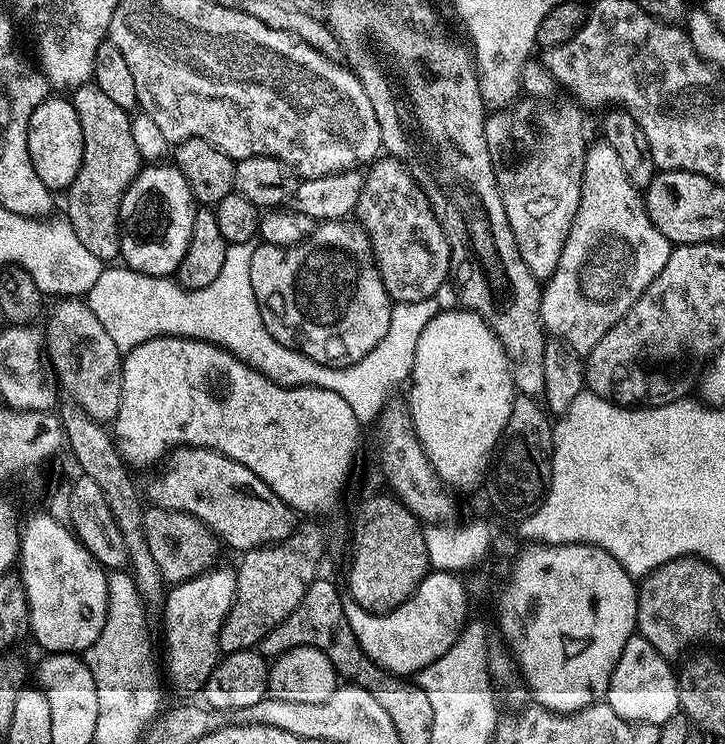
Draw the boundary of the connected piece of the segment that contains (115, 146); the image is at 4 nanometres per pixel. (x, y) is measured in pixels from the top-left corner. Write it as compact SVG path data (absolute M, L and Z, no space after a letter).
M95 82L78 86L70 96L74 110L78 114L78 122L82 122L82 166L74 178L74 182L66 189L68 196L68 212L66 219L70 226L74 226L74 234L78 234L78 242L94 254L94 258L105 262L112 262L120 256L120 207L126 190L134 182L142 167L138 154L138 146L134 146L134 130L132 129L132 116L117 106L102 91Z

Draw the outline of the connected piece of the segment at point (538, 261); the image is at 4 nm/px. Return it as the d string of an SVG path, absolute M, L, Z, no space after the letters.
M524 98L515 106L493 111L484 121L486 150L494 166L494 178L500 191L502 206L506 210L506 218L510 222L510 230L514 234L514 242L518 246L518 254L522 254L522 262L526 262L530 274L534 274L534 278L541 282L547 282L554 274L554 270L558 270L558 258L562 258L562 246L578 214L586 151L583 136L585 113L576 106L552 107L556 106Z

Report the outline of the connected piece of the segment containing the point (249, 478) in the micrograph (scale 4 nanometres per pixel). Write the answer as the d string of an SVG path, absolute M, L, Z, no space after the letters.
M178 448L171 453L167 464L168 473L161 480L154 481L148 492L152 499L149 501L161 508L173 508L197 516L227 547L229 544L230 547L237 548L237 553L243 554L266 544L277 544L296 531L298 516L294 509L282 502L282 498L278 498L278 494L274 494L274 490L270 490L270 486L266 486L266 482L258 478L258 474L254 474L254 470L242 466L242 462L209 448Z

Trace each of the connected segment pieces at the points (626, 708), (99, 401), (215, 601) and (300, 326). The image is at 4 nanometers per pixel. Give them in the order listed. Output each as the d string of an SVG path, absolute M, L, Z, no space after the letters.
M634 634L622 646L622 654L616 660L612 677L608 683L606 703L622 718L636 724L665 724L680 711L680 685L677 673L672 672L669 657L658 654L650 642Z
M64 298L52 312L52 317L48 320L48 328L52 331L52 364L55 379L59 387L68 391L67 399L71 403L82 406L90 418L101 422L115 421L118 410L122 406L122 353L118 346L114 346L114 341L110 339L110 334L94 318L94 310L80 298Z
M213 567L202 575L195 576L193 580L175 585L164 604L162 668L166 673L167 683L169 680L180 692L199 693L222 655L220 631L234 602L236 574L231 567L220 567Z
M326 220L313 227L311 236L294 246L274 246L257 243L254 258L250 258L249 289L258 302L266 330L282 346L298 350L314 362L343 366L358 362L370 350L385 343L392 331L393 300L388 297L380 271L372 257L368 235L359 223L343 220Z

